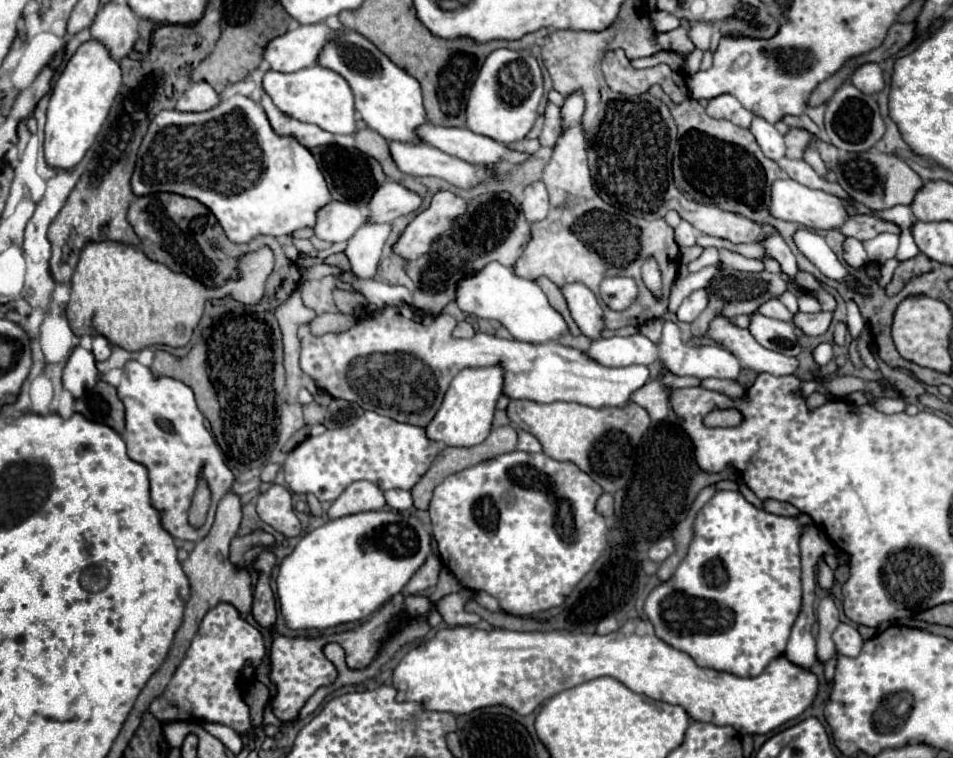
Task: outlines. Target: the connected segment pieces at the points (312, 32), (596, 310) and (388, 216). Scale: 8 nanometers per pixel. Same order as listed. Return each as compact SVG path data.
M326 24L298 26L296 30L270 40L264 48L264 60L276 72L298 72L302 68L314 66L324 42L336 38L336 34L338 30L332 30Z
M568 284L562 288L562 294L580 332L590 340L598 340L604 330L604 316L592 290L584 284Z
M384 182L376 188L368 202L368 222L370 224L382 224L390 222L398 216L414 212L422 204L422 198L418 194L412 194L404 190L398 182Z

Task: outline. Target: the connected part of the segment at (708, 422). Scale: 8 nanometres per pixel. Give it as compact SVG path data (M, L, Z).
M712 410L704 418L704 426L738 426L742 420L738 410Z

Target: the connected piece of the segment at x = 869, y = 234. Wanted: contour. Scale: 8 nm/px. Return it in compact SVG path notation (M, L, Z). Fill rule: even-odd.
M856 214L856 218L848 218L848 222L840 228L840 232L844 236L852 236L860 242L866 242L866 240L872 240L874 236L878 236L880 232L896 232L898 234L898 226L892 222L874 218L874 216Z

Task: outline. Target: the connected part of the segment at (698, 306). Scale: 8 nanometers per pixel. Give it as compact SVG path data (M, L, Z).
M706 290L692 292L688 298L684 298L684 302L680 304L680 308L676 312L678 322L694 322L698 318L698 314L706 308L706 304L708 304Z

